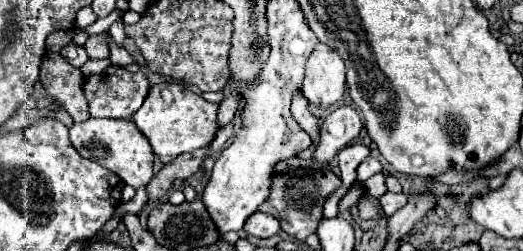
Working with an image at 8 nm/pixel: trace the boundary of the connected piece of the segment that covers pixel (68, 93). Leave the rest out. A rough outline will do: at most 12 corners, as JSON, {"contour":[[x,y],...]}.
{"contour":[[47,52],[41,84],[75,122],[89,118],[83,74]]}

